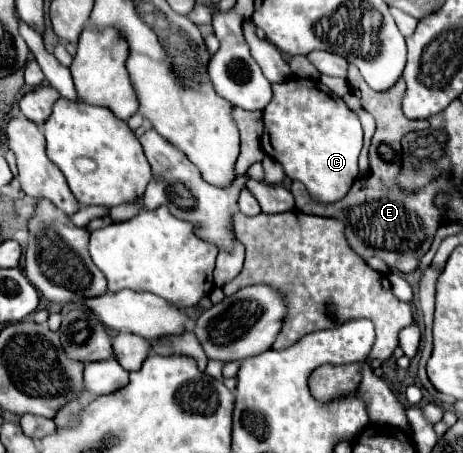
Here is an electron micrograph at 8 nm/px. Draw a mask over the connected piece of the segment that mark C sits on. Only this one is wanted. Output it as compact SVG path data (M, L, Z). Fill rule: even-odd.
M290 79L272 85L272 101L264 109L261 146L282 165L284 175L304 183L316 201L334 203L348 193L358 177L362 127L340 97L332 97L320 85L310 85L310 79Z

